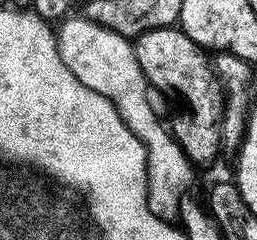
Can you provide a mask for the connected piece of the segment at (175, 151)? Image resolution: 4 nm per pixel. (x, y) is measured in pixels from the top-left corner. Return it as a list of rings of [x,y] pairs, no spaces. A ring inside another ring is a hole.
[[[63,19],[56,28],[58,53],[64,66],[68,66],[68,70],[72,70],[72,74],[76,74],[76,78],[80,78],[84,86],[88,86],[88,90],[96,90],[96,94],[107,96],[128,126],[128,130],[136,134],[146,151],[145,191],[148,206],[152,214],[162,220],[173,221],[178,207],[182,204],[182,195],[185,194],[196,168],[191,164],[188,153],[172,135],[171,129],[167,125],[165,128],[158,121],[158,116],[154,113],[154,104],[150,101],[152,89],[144,70],[140,70],[133,43],[127,37],[91,20],[70,19]]]

